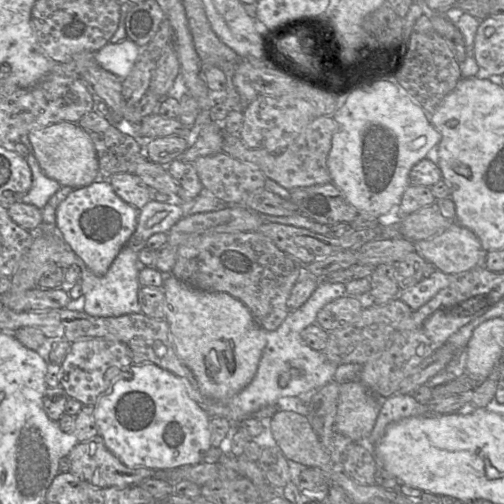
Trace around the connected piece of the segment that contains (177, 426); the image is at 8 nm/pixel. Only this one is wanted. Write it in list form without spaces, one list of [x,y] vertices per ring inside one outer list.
[[[153,363],[132,364],[120,373],[94,405],[94,418],[105,446],[127,467],[154,470],[202,462],[211,446],[211,417],[189,396],[190,381]]]

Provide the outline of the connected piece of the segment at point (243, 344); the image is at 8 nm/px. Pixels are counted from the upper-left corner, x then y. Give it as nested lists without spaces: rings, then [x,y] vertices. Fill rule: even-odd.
[[[165,276],[165,317],[177,356],[192,371],[200,392],[217,401],[228,400],[238,394],[254,378],[267,343],[267,331],[254,318],[249,308],[237,298],[224,292],[197,289],[176,278]]]

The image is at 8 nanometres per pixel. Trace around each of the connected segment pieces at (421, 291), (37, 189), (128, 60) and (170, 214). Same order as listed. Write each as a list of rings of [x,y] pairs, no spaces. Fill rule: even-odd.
[[[435,270],[429,277],[423,278],[416,285],[401,290],[398,298],[410,307],[412,311],[416,311],[458,277],[459,275],[446,274],[440,270]]]
[[[23,135],[20,138],[20,142],[23,143],[29,151],[27,162],[32,174],[32,186],[22,197],[22,201],[35,205],[41,210],[50,198],[60,189],[61,185],[56,180],[49,178],[43,173],[34,156],[32,144],[28,135]]]
[[[130,39],[116,44],[108,42],[93,54],[93,58],[104,70],[124,80],[132,71],[140,50]]]
[[[156,199],[148,202],[142,209],[138,211],[138,222],[136,229],[126,243],[120,250],[115,260],[111,264],[109,270],[104,275],[96,275],[85,264],[85,262],[72,250],[67,247],[61,259],[61,264],[67,265],[77,264],[81,270],[81,280],[83,283],[83,294],[85,302],[83,310],[94,317],[112,317],[126,314],[133,314],[141,312],[138,293],[140,283],[138,281],[138,274],[141,267],[138,255],[139,252],[146,247],[149,238],[156,233],[168,233],[170,229],[183,218],[183,211],[179,204],[169,202],[159,202]],[[158,212],[165,212],[166,217],[159,223],[149,227],[149,221]]]

